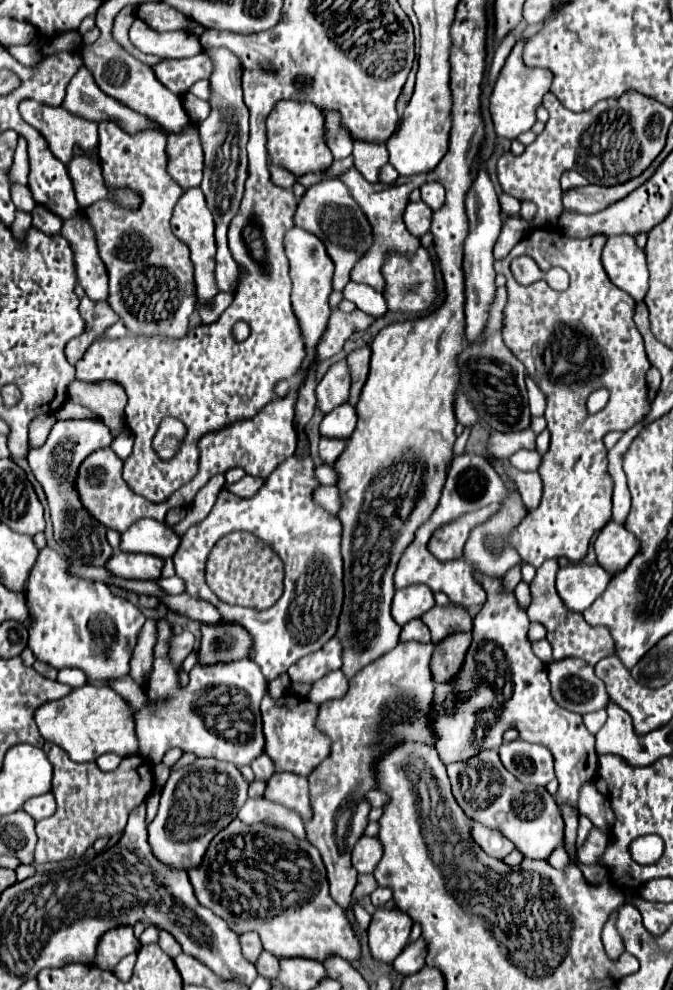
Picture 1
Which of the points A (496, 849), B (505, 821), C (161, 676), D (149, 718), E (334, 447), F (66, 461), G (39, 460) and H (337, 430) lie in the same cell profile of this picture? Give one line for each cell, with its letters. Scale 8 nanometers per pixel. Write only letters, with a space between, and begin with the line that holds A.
A
B
C D
E
F G
H

